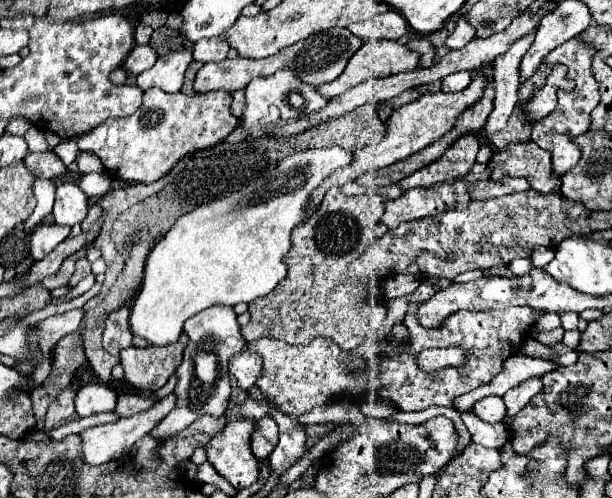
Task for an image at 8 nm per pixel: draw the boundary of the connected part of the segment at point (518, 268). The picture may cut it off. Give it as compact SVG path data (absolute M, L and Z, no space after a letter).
M519 258L517 261L513 261L513 263L511 263L511 271L513 271L513 275L515 276L525 275L529 273L533 267L534 266L530 258Z

